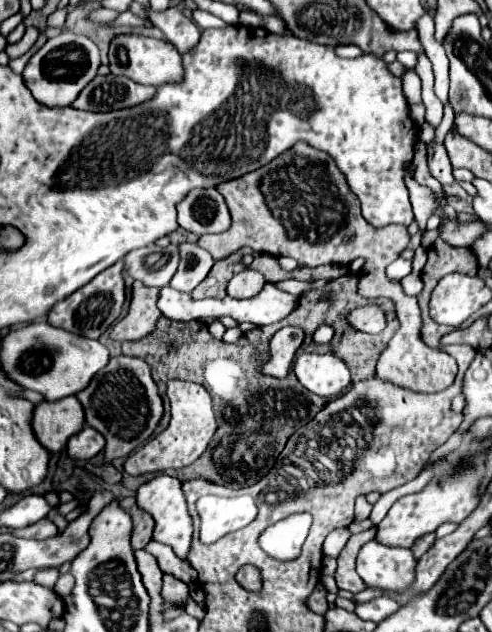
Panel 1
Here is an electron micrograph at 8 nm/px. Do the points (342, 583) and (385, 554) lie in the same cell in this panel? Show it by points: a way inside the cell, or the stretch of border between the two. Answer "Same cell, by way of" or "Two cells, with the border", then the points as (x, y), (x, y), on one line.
Two cells, with the border (366, 587), (365, 582), (356, 572), (356, 558), (361, 547), (375, 539)

